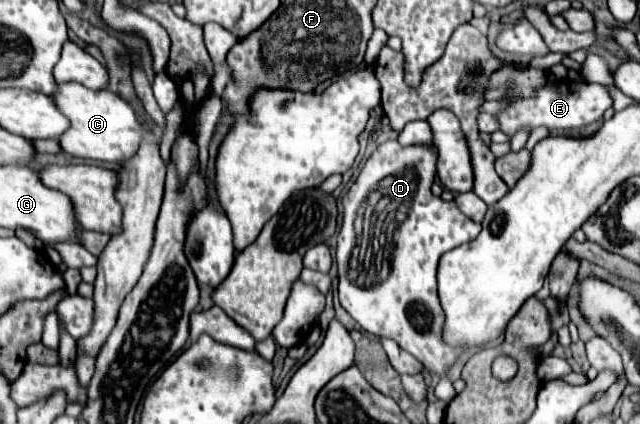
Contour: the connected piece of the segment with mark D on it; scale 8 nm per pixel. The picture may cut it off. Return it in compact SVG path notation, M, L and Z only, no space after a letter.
M397 141L381 143L373 151L355 183L343 195L343 225L337 235L337 269L339 303L365 331L393 339L431 373L445 375L461 355L461 349L453 349L441 341L445 315L437 297L437 263L443 253L473 241L479 235L481 225L465 217L455 201L443 201L431 193L435 159L437 153L433 149L401 147Z

